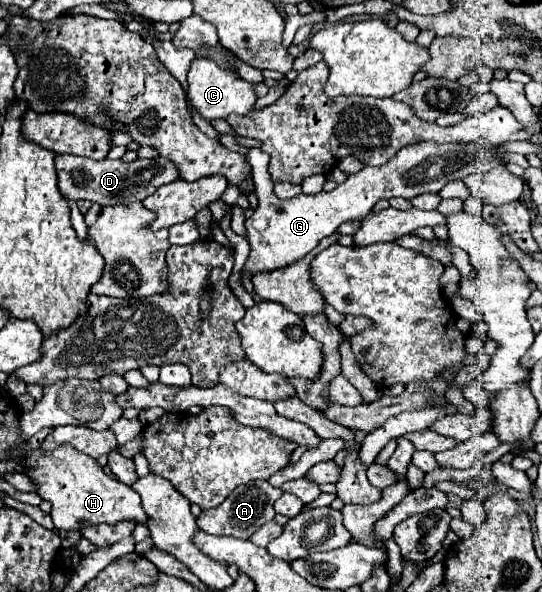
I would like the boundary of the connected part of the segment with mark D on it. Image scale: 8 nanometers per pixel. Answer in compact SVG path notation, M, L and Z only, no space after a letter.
M58 154L54 162L56 162L56 174L58 174L58 188L66 200L82 198L82 200L90 200L102 206L142 202L152 192L156 192L156 188L178 178L176 166L162 156L152 158L152 160L134 160L134 162L122 162L122 160L98 160L96 162L84 156Z

